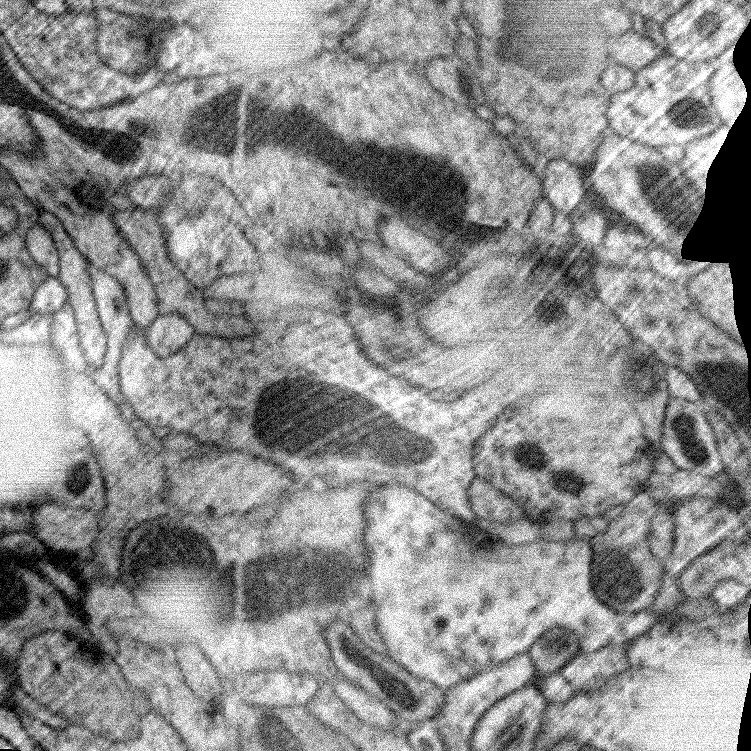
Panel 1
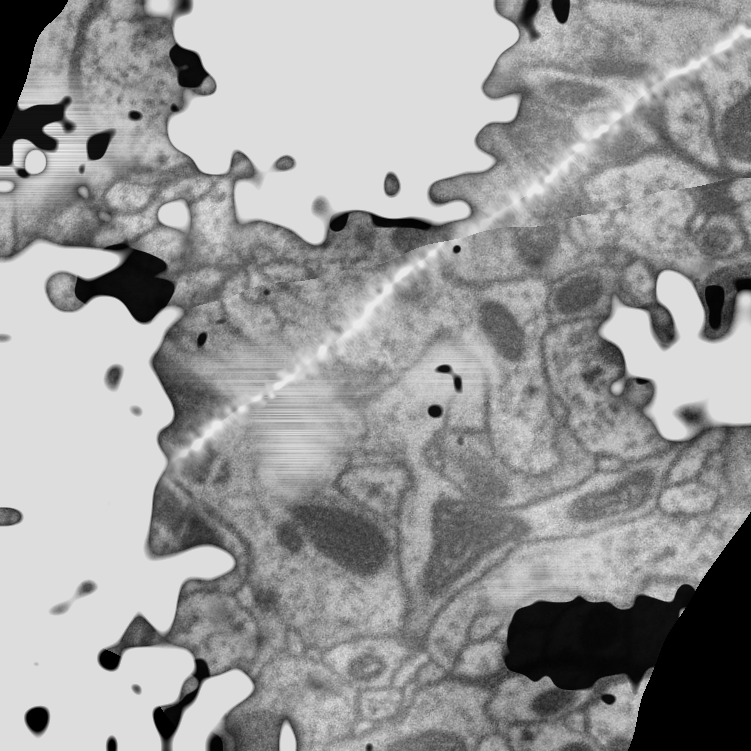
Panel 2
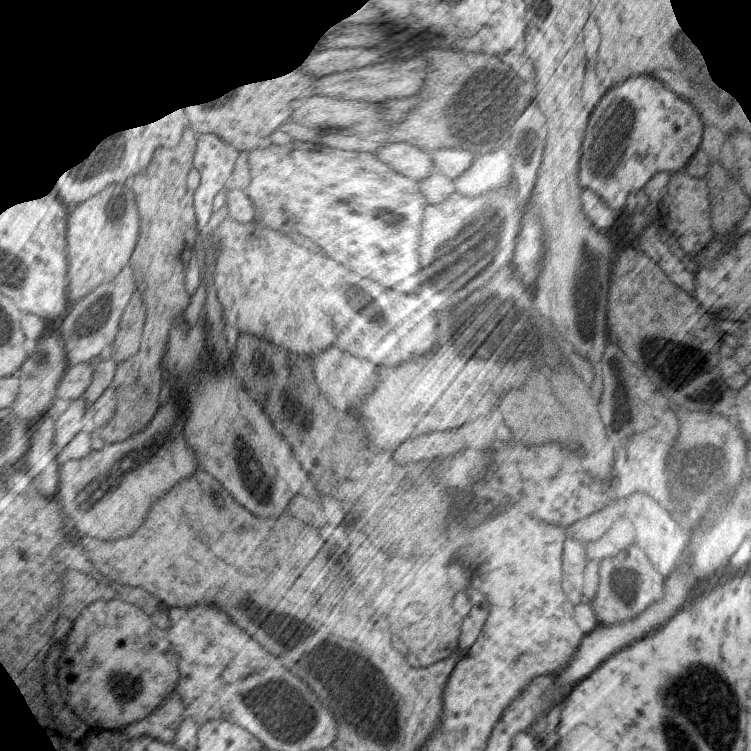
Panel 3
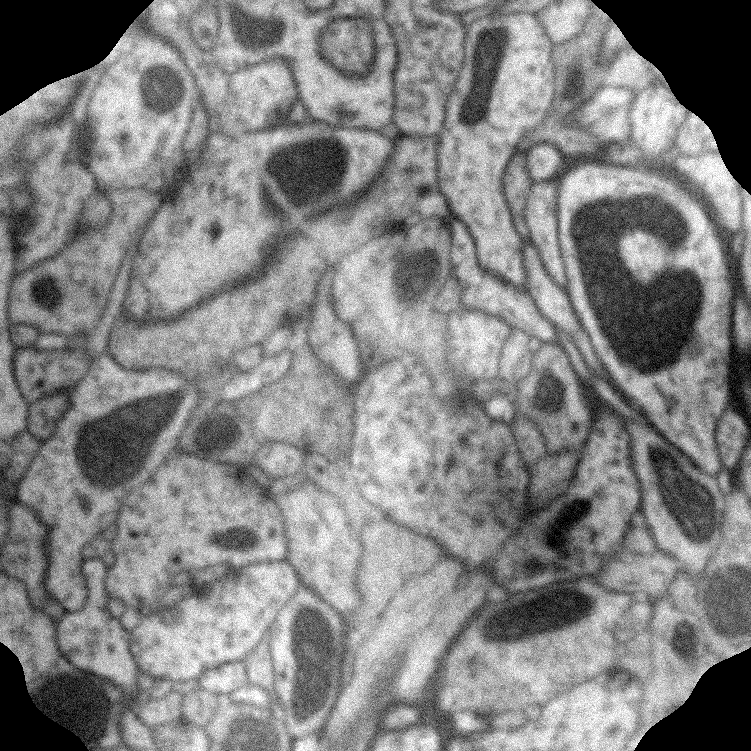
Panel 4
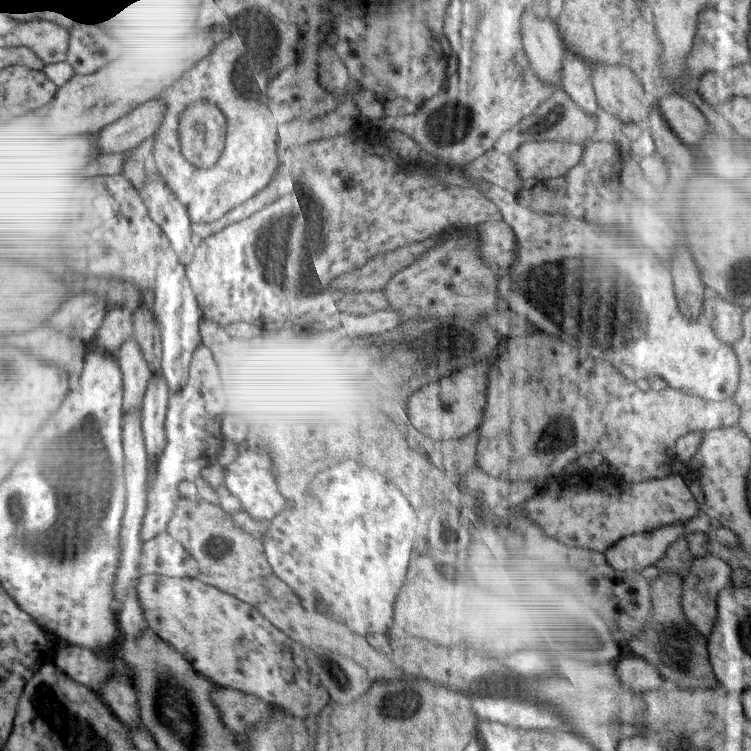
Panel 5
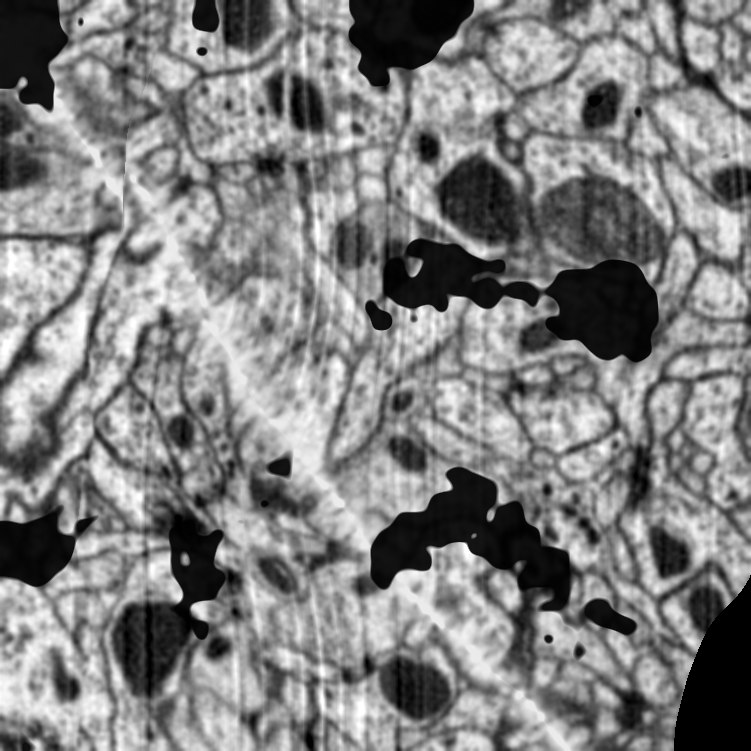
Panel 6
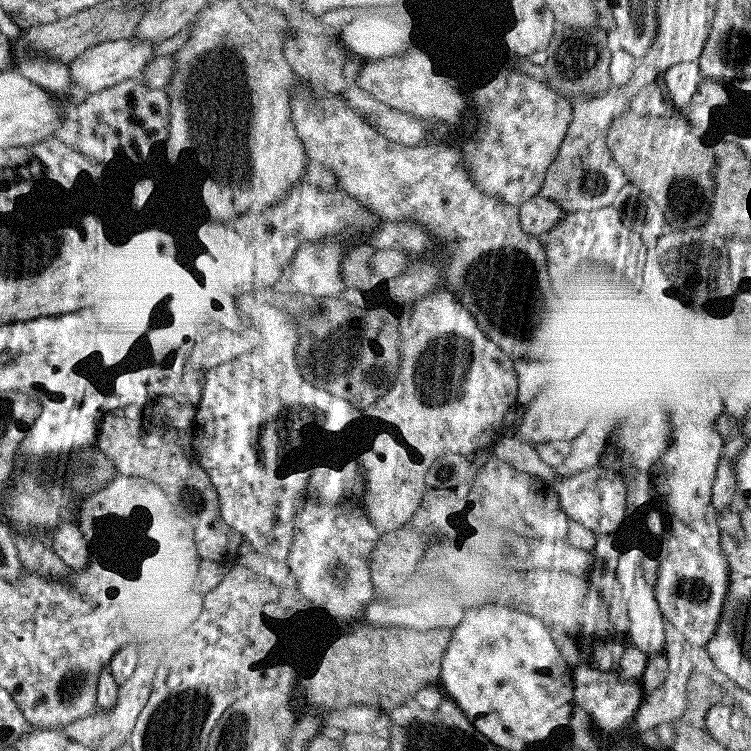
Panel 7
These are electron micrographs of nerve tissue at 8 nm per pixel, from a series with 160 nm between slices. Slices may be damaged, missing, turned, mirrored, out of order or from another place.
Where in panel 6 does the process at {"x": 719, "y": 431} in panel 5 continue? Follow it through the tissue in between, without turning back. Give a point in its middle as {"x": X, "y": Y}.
{"x": 714, "y": 405}

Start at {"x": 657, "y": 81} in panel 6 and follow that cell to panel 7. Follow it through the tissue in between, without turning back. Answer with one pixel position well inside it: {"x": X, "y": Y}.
{"x": 650, "y": 100}

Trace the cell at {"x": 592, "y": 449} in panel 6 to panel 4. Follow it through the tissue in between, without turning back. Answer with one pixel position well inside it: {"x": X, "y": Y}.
{"x": 226, "y": 679}

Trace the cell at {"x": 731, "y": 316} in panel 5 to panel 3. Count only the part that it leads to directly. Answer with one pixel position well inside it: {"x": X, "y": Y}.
{"x": 163, "y": 248}

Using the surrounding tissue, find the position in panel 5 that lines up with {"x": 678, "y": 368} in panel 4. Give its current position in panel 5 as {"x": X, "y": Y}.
{"x": 63, "y": 595}

